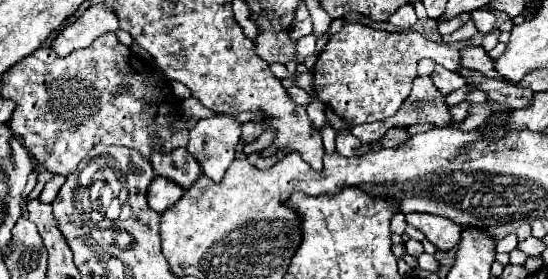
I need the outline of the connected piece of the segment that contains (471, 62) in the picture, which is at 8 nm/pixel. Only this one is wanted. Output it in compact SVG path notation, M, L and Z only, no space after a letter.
M471 46L463 50L463 68L479 70L489 78L499 78L499 74L493 72L493 60L487 56L487 52L481 46Z

